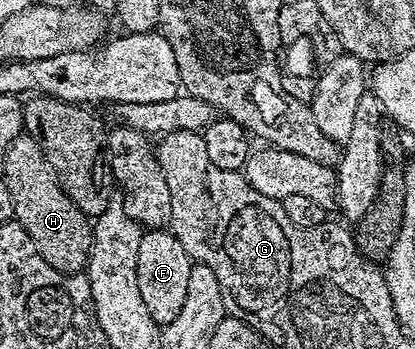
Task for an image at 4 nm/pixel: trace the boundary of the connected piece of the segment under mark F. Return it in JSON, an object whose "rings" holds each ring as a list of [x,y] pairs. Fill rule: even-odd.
{"rings":[[[156,228],[143,231],[138,251],[136,282],[140,286],[140,298],[144,298],[144,307],[148,314],[160,326],[165,326],[180,314],[184,298],[188,294],[188,274],[192,261],[184,246],[174,237],[173,231]]]}

